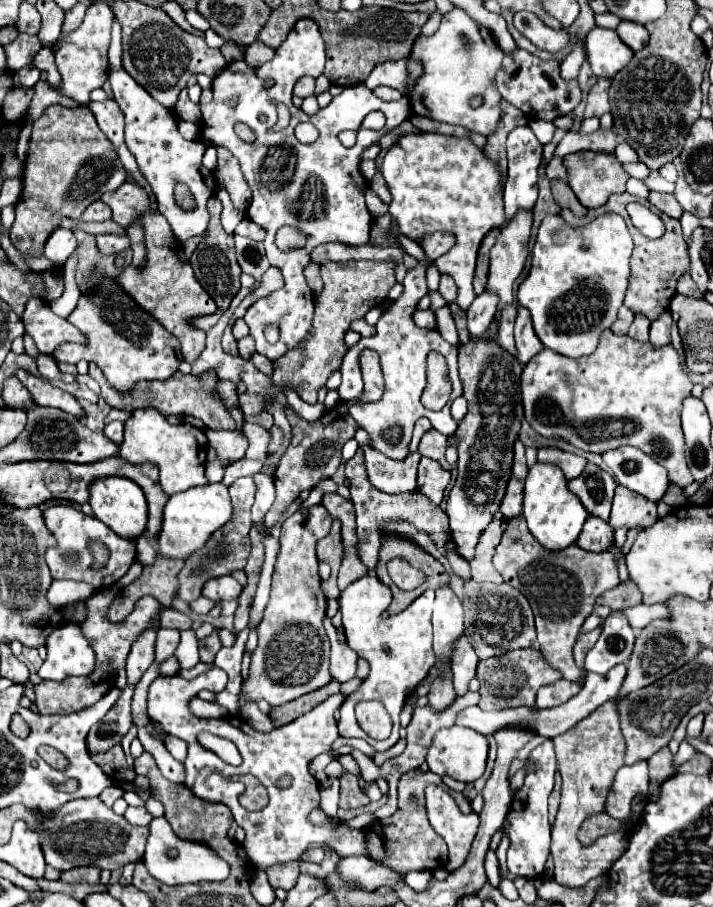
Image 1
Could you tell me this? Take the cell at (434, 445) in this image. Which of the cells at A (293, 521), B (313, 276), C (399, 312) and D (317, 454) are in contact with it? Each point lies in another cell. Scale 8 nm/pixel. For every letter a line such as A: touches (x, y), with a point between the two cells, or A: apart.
A: apart
B: apart
C: touches (442, 433)
D: apart

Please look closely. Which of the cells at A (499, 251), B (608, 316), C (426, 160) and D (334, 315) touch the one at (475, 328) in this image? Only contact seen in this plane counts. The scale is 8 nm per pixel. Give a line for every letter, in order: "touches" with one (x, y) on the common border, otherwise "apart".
A: touches (494, 293)
B: apart
C: touches (470, 304)
D: apart

